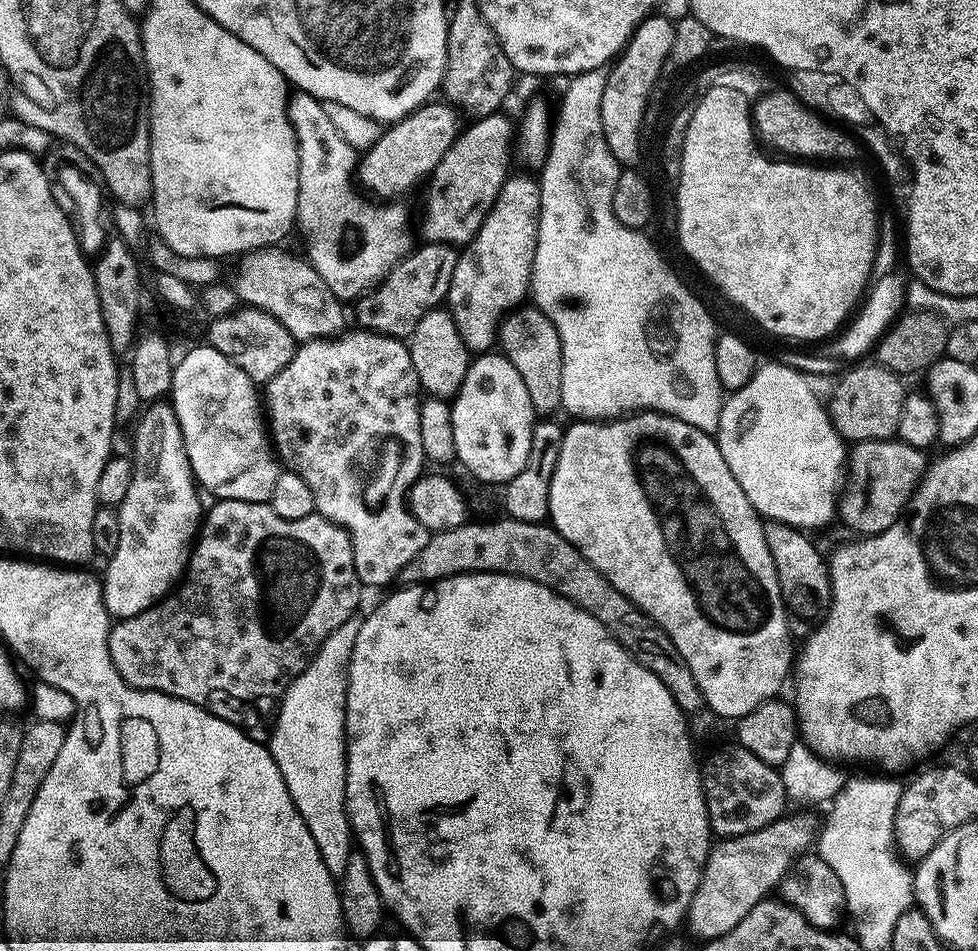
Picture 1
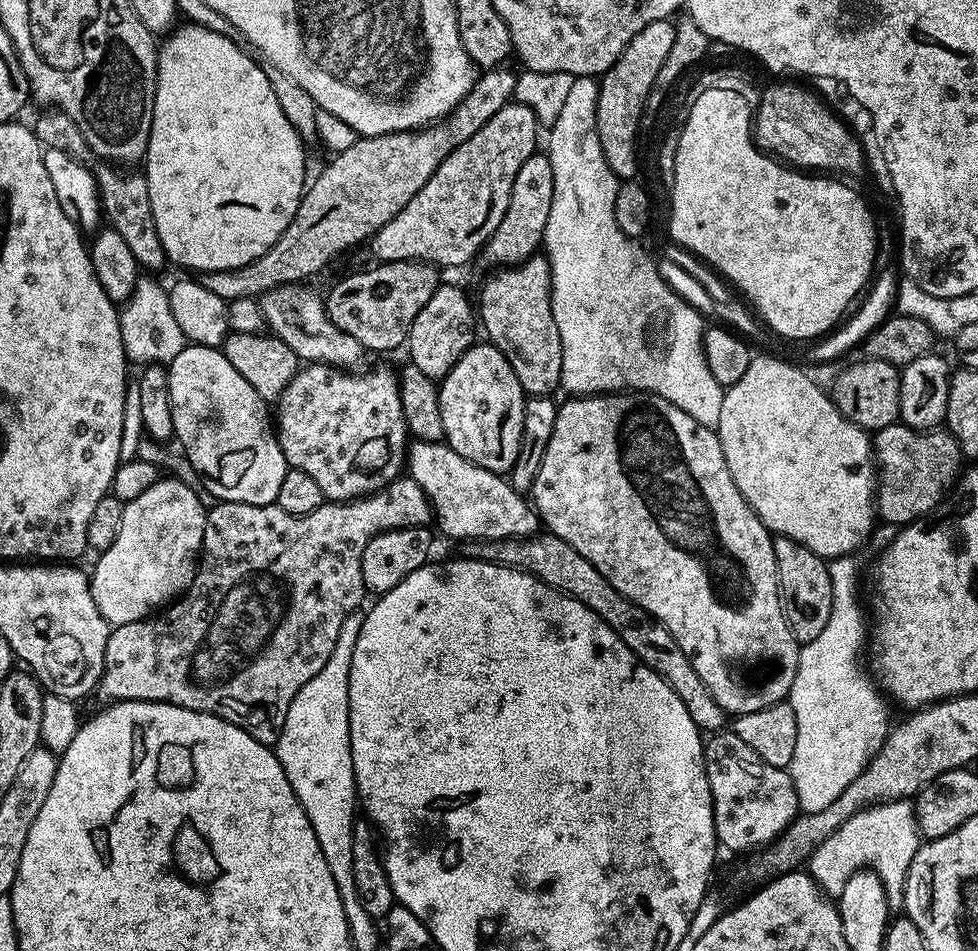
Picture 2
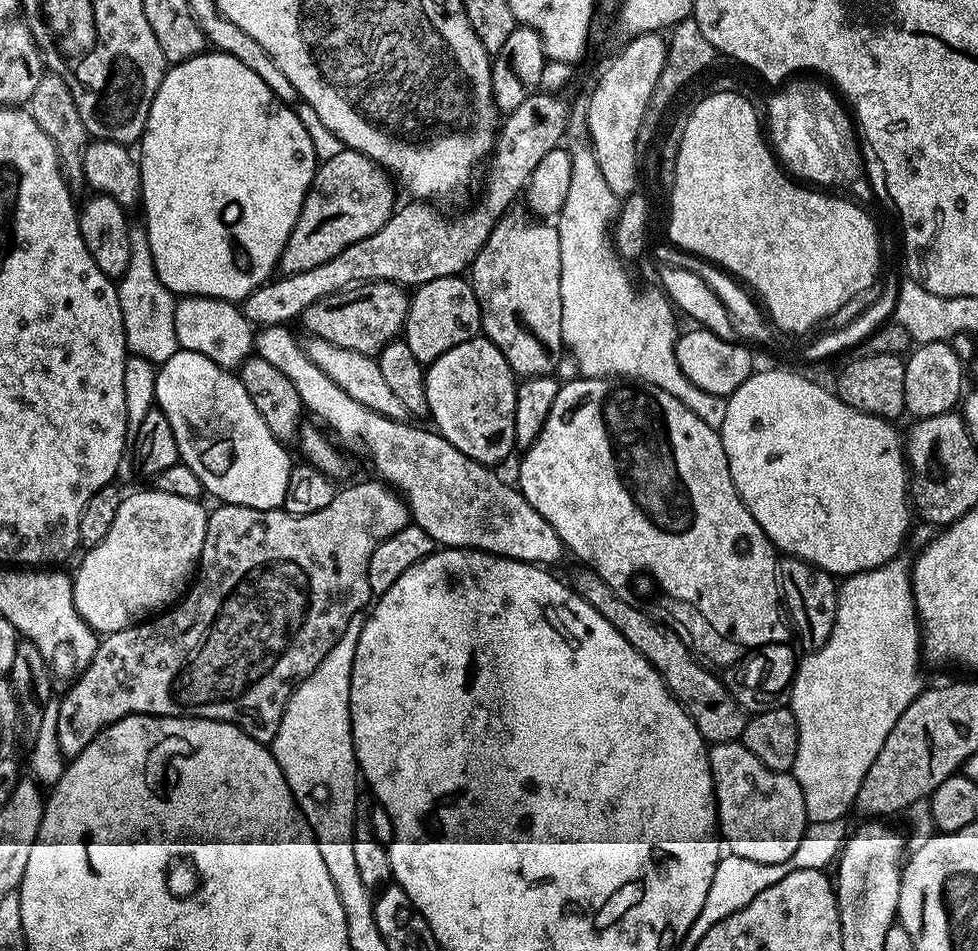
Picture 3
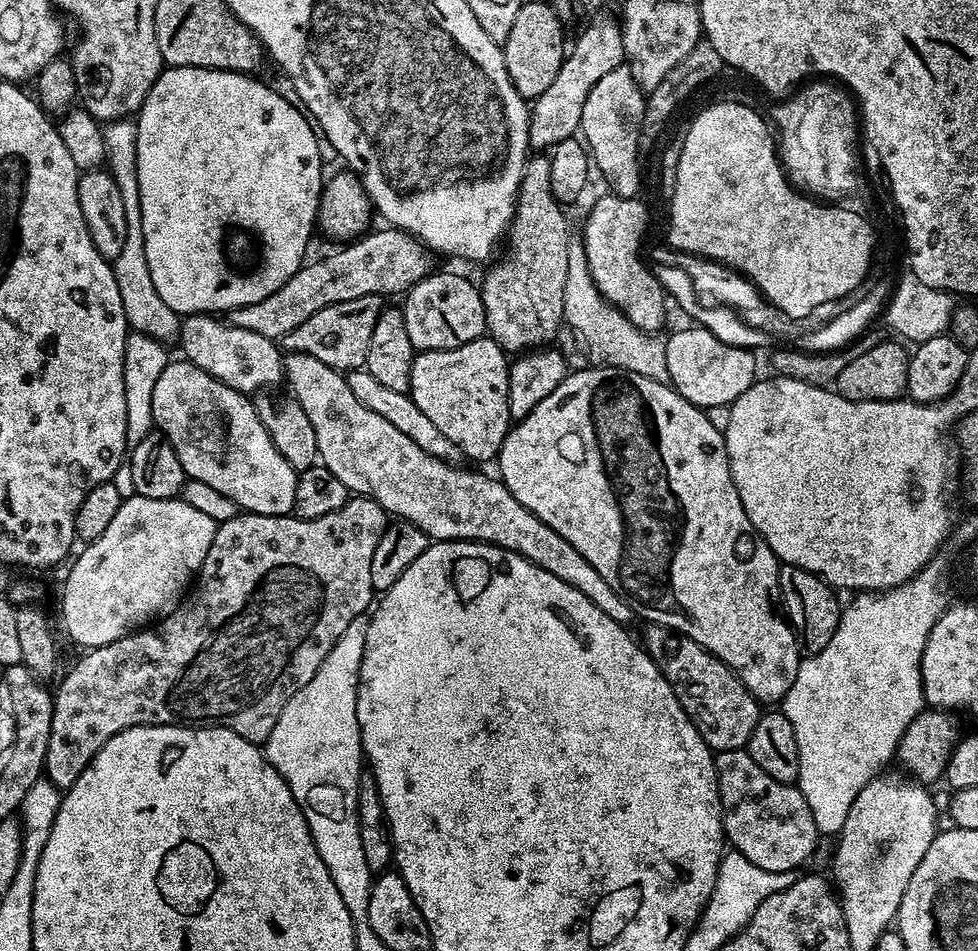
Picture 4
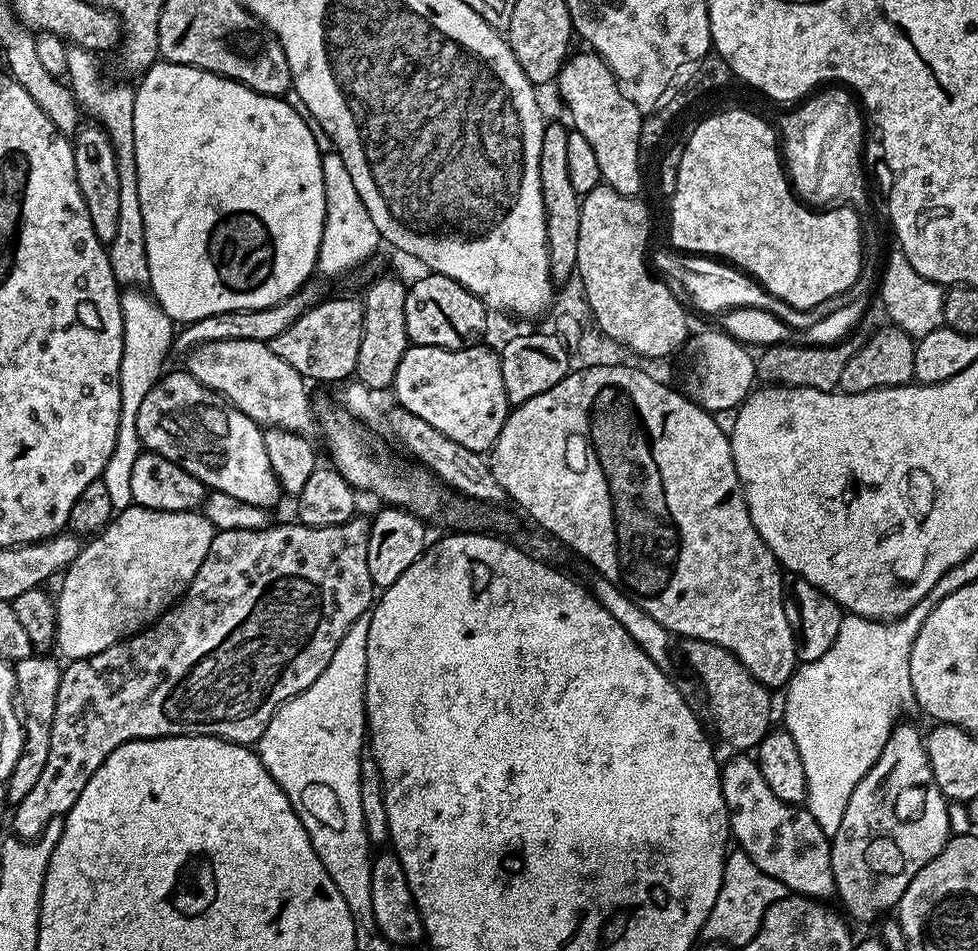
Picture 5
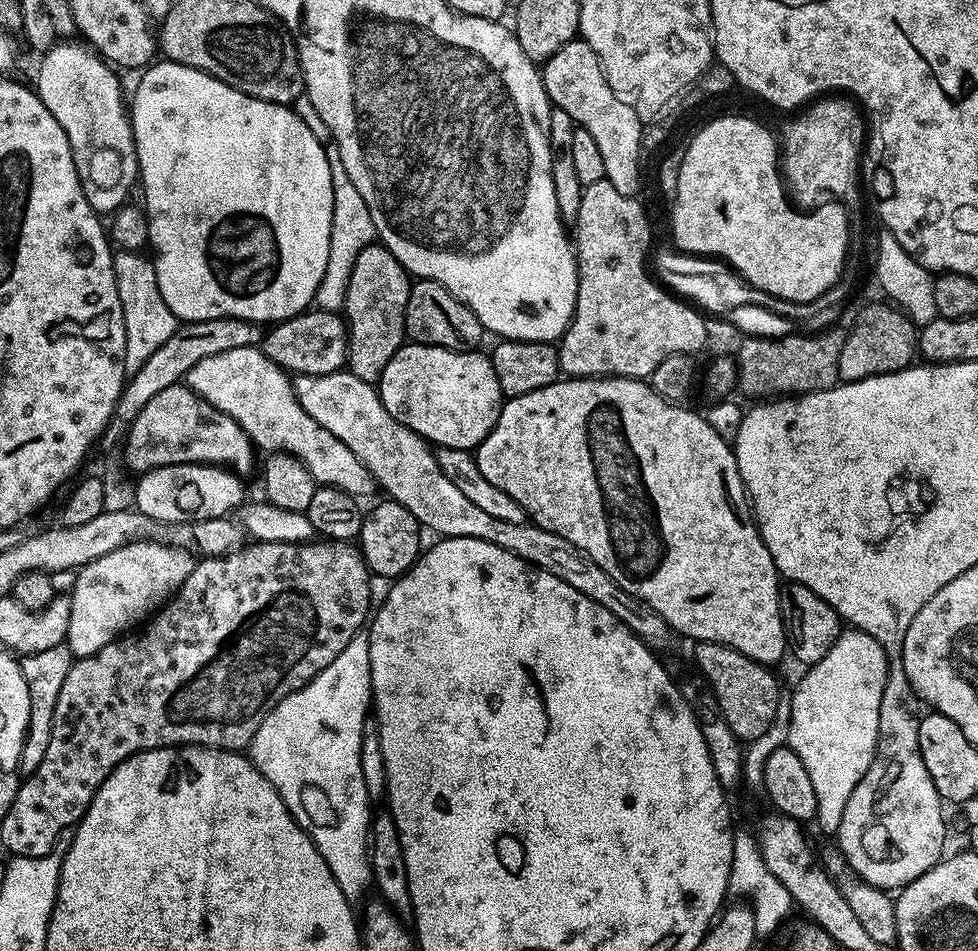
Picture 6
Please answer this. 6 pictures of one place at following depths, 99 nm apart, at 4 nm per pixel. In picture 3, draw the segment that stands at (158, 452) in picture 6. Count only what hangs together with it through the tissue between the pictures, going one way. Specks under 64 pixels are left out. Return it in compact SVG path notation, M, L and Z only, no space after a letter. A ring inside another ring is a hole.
M179 350L170 359L159 365L156 373L155 407L166 414L170 430L174 430L174 442L178 442L180 463L190 466L198 474L205 493L217 496L217 501L238 506L250 506L258 510L280 508L286 498L286 482L290 482L290 470L294 460L288 457L289 449L274 438L266 418L258 414L258 406L250 402L246 386L235 371L210 362L202 354Z

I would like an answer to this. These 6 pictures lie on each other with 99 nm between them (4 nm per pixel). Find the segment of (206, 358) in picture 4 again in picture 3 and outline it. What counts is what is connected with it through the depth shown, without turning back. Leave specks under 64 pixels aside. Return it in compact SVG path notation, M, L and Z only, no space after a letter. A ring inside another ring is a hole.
M190 296L176 305L174 329L179 347L185 352L202 354L218 366L229 370L239 369L254 352L254 325L244 316L233 301L210 299L209 296Z

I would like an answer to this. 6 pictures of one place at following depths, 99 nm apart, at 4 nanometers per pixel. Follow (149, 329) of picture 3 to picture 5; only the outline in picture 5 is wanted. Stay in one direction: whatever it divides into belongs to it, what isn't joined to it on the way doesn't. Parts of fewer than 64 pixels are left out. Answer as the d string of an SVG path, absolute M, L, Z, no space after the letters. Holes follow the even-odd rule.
M68 46L66 50L67 83L72 89L80 111L90 116L111 140L118 167L119 216L118 231L108 244L108 261L119 285L140 288L149 280L149 262L146 258L145 223L142 222L141 202L138 199L138 168L134 153L134 98L135 89L129 84L104 78L101 57L88 48Z

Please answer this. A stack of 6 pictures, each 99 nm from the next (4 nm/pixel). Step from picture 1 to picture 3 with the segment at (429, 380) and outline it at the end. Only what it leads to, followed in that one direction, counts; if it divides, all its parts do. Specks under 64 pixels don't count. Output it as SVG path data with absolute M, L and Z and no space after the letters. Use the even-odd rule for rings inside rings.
M463 275L434 278L434 282L421 284L411 293L402 338L420 364L434 363L446 350L477 339L481 332L478 298Z

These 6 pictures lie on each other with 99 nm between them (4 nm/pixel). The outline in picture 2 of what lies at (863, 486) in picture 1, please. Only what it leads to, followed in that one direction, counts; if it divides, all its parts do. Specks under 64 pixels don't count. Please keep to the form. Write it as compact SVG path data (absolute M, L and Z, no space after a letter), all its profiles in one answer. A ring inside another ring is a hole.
M903 422L879 428L874 434L874 464L878 469L874 507L879 519L903 526L928 515L961 475L960 460L960 443L947 430L921 430Z

